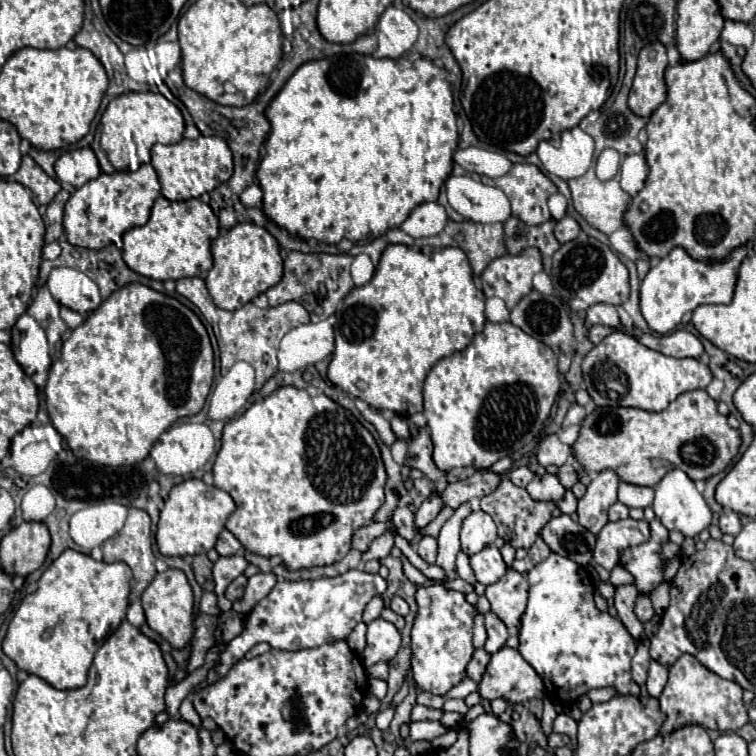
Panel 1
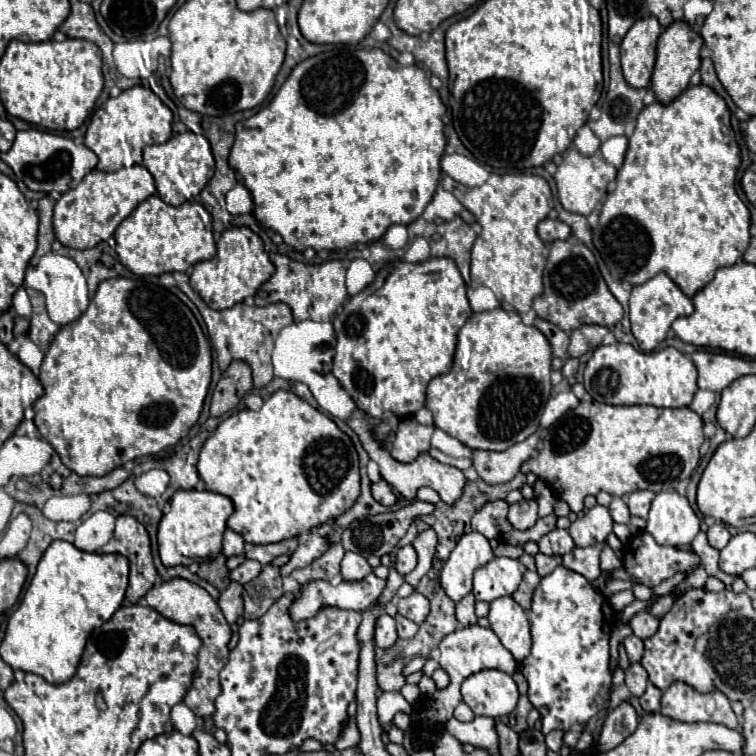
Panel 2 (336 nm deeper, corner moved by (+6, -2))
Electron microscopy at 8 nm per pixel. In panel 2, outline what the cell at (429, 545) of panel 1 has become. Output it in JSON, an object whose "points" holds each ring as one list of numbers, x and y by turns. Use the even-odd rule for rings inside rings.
{"points":[[405,545,397,551,397,571,401,575,407,575,415,569,417,565,417,551,413,545]]}

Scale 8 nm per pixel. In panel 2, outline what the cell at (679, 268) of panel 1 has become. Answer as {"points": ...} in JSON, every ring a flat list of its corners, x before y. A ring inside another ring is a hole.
{"points":[[657,273,643,285,635,285,629,299,629,319,631,319,631,331,643,351,653,351,667,335,671,323,677,317,685,317,693,313,691,299,665,275]]}

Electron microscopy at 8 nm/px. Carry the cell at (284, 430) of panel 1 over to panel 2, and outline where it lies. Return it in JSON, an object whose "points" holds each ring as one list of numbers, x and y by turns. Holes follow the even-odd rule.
{"points":[[289,391,269,395,259,411,243,409,227,417,201,447,197,469,207,491,221,493,233,501,235,511,227,519,227,527,251,545,279,543,327,525,351,509,361,493,359,457,349,435,331,417]]}

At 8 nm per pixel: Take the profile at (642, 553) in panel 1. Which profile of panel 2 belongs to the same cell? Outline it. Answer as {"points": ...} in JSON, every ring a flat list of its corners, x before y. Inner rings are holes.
{"points":[[643,531,625,545,623,565,637,583,653,589,663,579,673,577,677,571,693,571,699,565,699,557,689,551,657,545,655,539]]}

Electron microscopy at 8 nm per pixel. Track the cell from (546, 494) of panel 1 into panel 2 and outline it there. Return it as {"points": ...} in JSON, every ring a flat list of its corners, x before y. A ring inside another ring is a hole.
{"points":[[523,499,519,503,509,505,509,515,507,519,515,529,529,529,537,521,537,501,535,499]]}

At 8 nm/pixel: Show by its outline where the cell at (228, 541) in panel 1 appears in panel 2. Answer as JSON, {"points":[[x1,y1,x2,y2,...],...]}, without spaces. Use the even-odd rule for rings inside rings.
{"points":[[227,529,225,535,223,535,223,555,225,557,231,557,231,555,243,555,243,547,245,547,245,541,239,533]]}

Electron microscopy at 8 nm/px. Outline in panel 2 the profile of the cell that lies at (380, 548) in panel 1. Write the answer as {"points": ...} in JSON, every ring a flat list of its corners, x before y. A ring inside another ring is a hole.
{"points":[[347,551,343,561,341,561,341,575,345,581,359,581,363,579,365,575,369,575,373,569,369,567,367,559,359,553,351,553]]}

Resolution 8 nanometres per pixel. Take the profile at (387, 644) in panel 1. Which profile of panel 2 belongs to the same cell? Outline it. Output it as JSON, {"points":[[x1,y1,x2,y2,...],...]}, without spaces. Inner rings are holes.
{"points":[[381,613,375,625,375,645,381,649,393,647,397,641,397,629,395,629,395,619,389,617,387,613]]}

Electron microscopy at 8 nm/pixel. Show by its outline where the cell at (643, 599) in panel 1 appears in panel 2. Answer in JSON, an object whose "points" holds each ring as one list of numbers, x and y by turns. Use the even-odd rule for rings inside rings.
{"points":[[641,611,641,613,637,613,637,615,631,617,629,627,633,629,633,633,635,633,639,639,647,639,647,637,651,637,651,635,657,631,659,619,653,617,649,611]]}

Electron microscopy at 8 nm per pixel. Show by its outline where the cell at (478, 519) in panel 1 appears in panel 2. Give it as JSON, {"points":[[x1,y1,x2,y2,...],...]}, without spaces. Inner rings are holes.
{"points":[[477,531,465,533,459,537,455,549,451,551,447,563,441,569,441,585,445,593,457,603,467,593,471,593,471,579,473,571,493,559,493,549]]}

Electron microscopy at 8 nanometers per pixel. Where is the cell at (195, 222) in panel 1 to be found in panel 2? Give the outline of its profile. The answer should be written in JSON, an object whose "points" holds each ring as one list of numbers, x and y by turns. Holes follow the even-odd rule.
{"points":[[157,195,147,197,115,231,115,251,123,267,135,275,161,275,189,271,195,263,215,257,215,237,211,215,203,205,187,201,179,207,167,205]]}

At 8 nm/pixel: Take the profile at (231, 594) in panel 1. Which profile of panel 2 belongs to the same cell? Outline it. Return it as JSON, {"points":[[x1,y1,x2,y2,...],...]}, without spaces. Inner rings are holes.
{"points":[[265,565,263,571,243,585,243,619,259,619,283,595,279,567]]}

